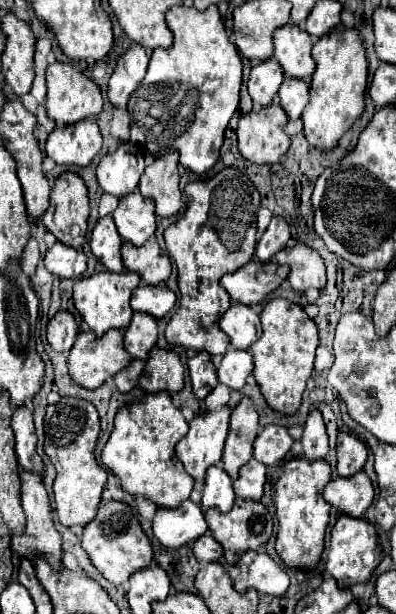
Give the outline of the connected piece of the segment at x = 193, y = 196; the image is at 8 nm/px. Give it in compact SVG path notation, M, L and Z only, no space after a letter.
M225 167L207 181L187 183L185 195L187 195L187 211L179 221L169 225L165 231L167 251L169 251L169 257L175 259L175 265L179 271L179 291L181 291L181 305L171 317L171 321L167 323L165 337L171 345L181 345L185 349L199 351L195 357L189 359L187 365L189 365L195 397L205 399L209 391L217 385L217 369L211 361L211 355L225 355L229 345L229 337L219 329L219 319L229 309L231 299L229 299L229 293L219 285L219 279L225 273L235 271L253 259L255 245L257 245L257 211L261 207L261 195L253 185L253 181L235 167Z

